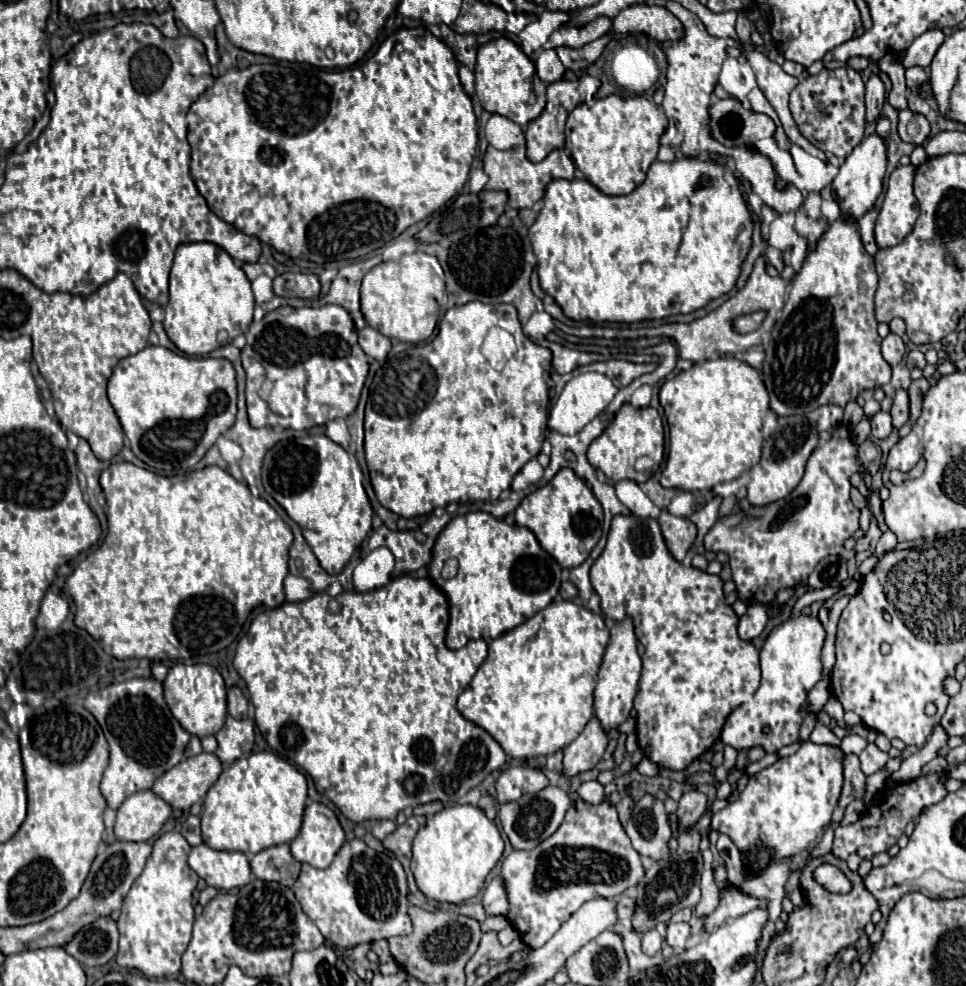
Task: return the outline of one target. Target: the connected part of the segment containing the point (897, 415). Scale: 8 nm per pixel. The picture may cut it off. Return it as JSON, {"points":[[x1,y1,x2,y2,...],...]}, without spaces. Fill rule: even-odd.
{"points":[[904,389,896,391,890,415,892,415,892,425,896,429,900,429,908,421,908,417,910,417,910,413,908,413,908,393]]}

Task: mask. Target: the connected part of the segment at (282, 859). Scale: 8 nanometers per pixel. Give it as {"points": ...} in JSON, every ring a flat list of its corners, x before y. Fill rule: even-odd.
{"points":[[288,845,268,847,250,859,252,873,262,881,276,881,284,887,292,887,300,875,300,863,292,857]]}

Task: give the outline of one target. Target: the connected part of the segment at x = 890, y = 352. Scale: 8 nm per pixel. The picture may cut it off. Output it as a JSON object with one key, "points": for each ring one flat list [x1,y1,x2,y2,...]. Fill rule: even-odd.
{"points":[[890,333,890,335,886,335,886,337,882,339,882,357,884,357,892,367,898,365,898,363,904,359,904,353,906,353,904,341,902,341,898,335]]}

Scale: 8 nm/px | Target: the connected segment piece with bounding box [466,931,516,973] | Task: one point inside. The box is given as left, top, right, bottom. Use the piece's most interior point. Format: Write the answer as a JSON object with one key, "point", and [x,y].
{"point":[490,949]}

